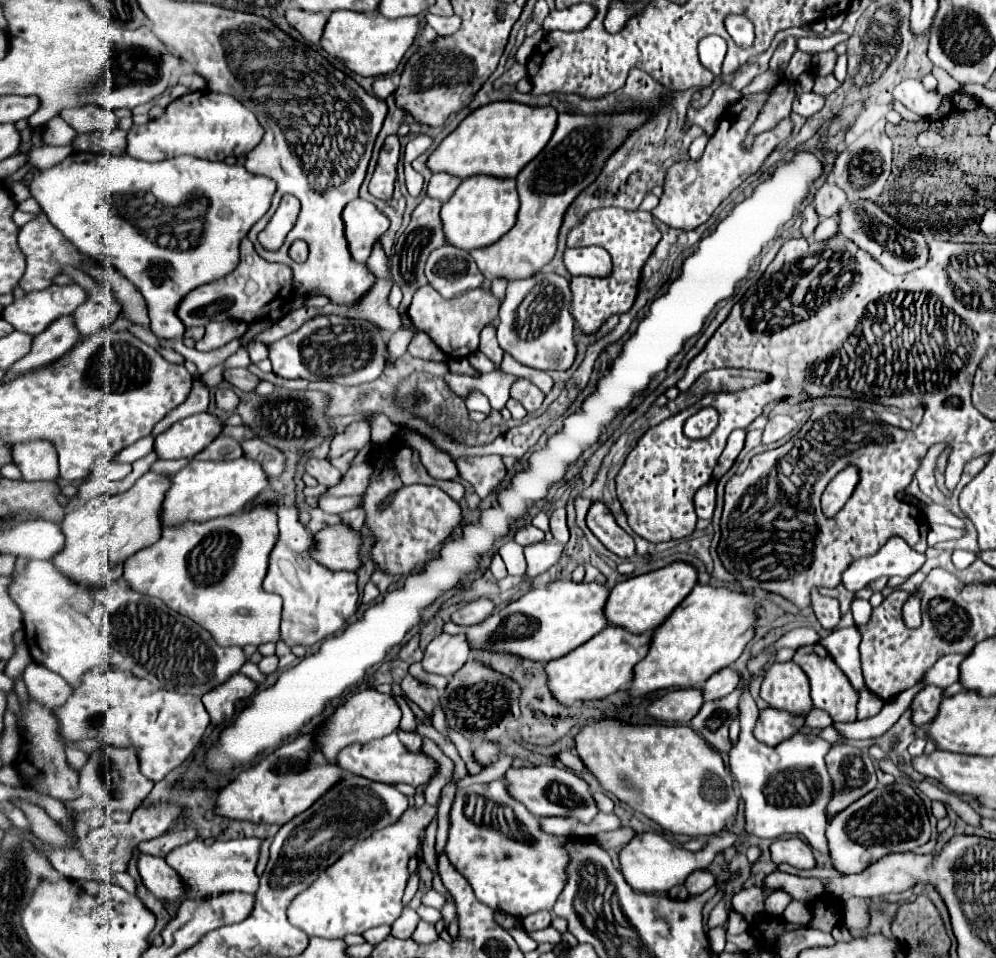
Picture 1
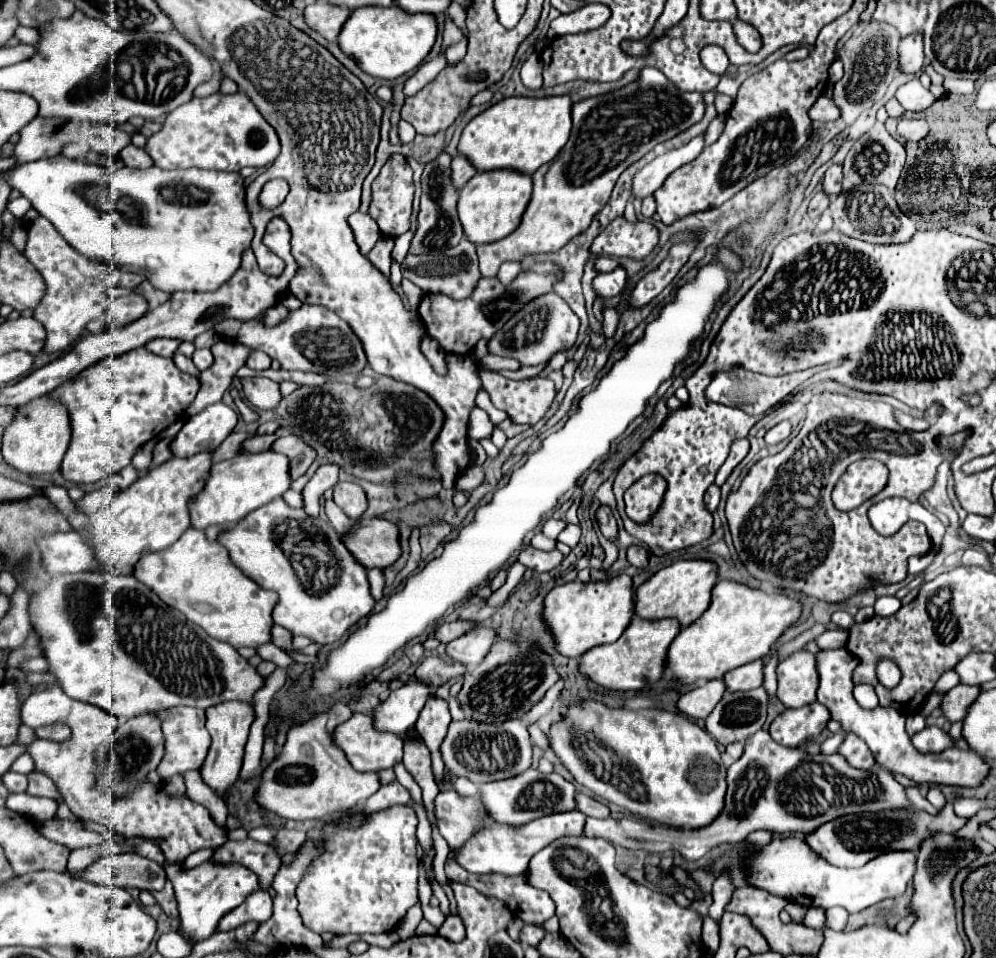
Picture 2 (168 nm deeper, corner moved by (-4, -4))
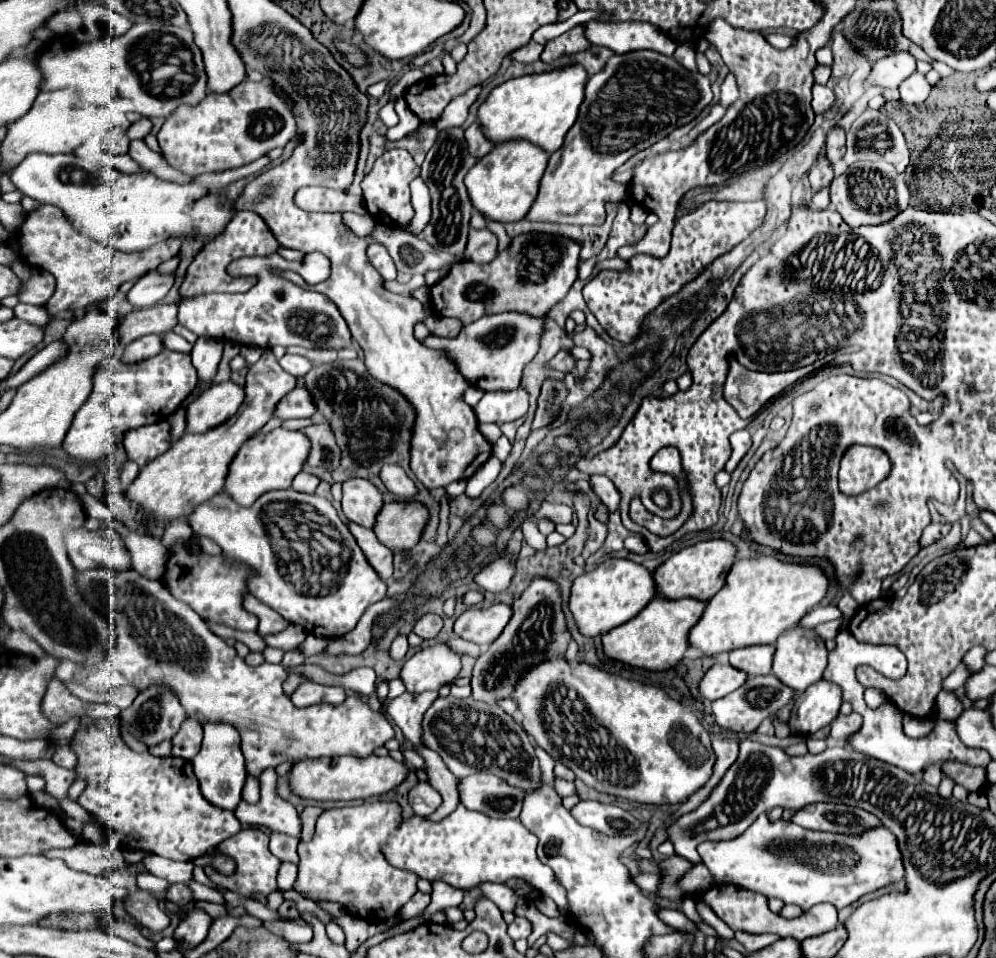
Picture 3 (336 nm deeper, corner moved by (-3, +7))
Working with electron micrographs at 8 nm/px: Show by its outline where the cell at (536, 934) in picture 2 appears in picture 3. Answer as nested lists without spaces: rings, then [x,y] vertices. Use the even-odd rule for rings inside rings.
[[[516,917],[510,925],[508,925],[508,935],[516,941],[516,939],[526,939],[528,935],[530,935],[530,931],[532,931],[532,925],[530,925],[530,921],[528,919],[524,919],[524,917]]]

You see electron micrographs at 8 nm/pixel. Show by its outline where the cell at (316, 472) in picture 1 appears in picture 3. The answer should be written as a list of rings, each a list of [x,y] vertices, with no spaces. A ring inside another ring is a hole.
[[[350,479],[344,483],[342,511],[348,521],[358,523],[366,529],[374,529],[376,515],[380,513],[382,503],[382,493],[370,481]]]

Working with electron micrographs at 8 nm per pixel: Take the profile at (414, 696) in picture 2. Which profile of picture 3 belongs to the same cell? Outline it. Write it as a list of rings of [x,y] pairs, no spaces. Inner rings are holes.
[[[438,643],[414,653],[402,667],[400,677],[410,693],[438,691],[442,685],[450,685],[462,669],[460,655],[448,645]]]

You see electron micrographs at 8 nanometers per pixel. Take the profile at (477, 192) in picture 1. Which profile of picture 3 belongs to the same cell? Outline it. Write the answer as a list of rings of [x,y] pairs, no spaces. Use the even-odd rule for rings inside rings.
[[[506,141],[504,145],[496,145],[488,155],[484,155],[466,175],[466,187],[472,199],[472,205],[488,219],[494,221],[518,221],[522,219],[540,187],[540,179],[546,171],[550,153],[532,145],[530,141]]]

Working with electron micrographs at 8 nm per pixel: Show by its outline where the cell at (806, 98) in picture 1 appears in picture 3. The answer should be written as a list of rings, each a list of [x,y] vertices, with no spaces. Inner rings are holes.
[[[814,83],[811,100],[811,107],[814,109],[814,113],[824,113],[824,111],[828,111],[832,105],[834,105],[834,93],[832,93],[828,87]]]

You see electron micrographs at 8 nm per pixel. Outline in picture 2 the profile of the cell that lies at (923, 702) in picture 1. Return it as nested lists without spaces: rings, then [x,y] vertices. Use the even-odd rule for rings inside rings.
[[[955,686],[951,688],[949,692],[943,694],[943,700],[941,700],[941,712],[943,716],[953,724],[953,722],[959,722],[963,716],[965,716],[965,710],[967,706],[977,698],[979,694],[979,686]]]

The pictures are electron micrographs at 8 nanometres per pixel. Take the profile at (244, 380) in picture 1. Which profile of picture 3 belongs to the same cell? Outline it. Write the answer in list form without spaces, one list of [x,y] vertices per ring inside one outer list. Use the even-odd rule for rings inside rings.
[[[264,349],[262,357],[258,363],[250,365],[248,375],[246,375],[246,397],[244,403],[240,405],[238,413],[228,419],[226,423],[218,425],[216,429],[210,429],[202,435],[194,433],[184,433],[168,453],[162,453],[152,461],[150,465],[142,467],[142,473],[136,477],[136,481],[126,489],[128,497],[146,509],[148,513],[152,511],[156,521],[150,525],[150,531],[160,539],[166,521],[170,519],[180,519],[188,515],[196,505],[202,501],[208,501],[220,489],[224,487],[224,481],[228,477],[228,467],[232,459],[236,457],[238,449],[242,447],[244,441],[254,437],[274,415],[278,401],[288,395],[296,387],[296,377],[286,373],[274,353],[270,349]]]

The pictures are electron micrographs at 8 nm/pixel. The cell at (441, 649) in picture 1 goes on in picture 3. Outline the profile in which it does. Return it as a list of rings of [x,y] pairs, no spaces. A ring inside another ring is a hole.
[[[496,603],[488,609],[466,609],[454,623],[454,633],[476,645],[490,645],[500,637],[502,629],[512,617],[512,607]]]

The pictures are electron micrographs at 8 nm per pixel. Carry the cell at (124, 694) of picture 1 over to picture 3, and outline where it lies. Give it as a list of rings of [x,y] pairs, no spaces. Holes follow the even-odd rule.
[[[188,717],[182,725],[182,729],[172,739],[172,755],[182,759],[192,759],[200,747],[202,747],[202,725]]]

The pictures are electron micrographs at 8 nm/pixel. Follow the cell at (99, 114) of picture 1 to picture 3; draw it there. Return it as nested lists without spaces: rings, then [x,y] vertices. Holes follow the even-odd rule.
[[[112,129],[104,137],[104,149],[110,147],[112,155],[126,155],[128,153],[128,143],[130,143],[130,139],[126,137],[124,129]]]

